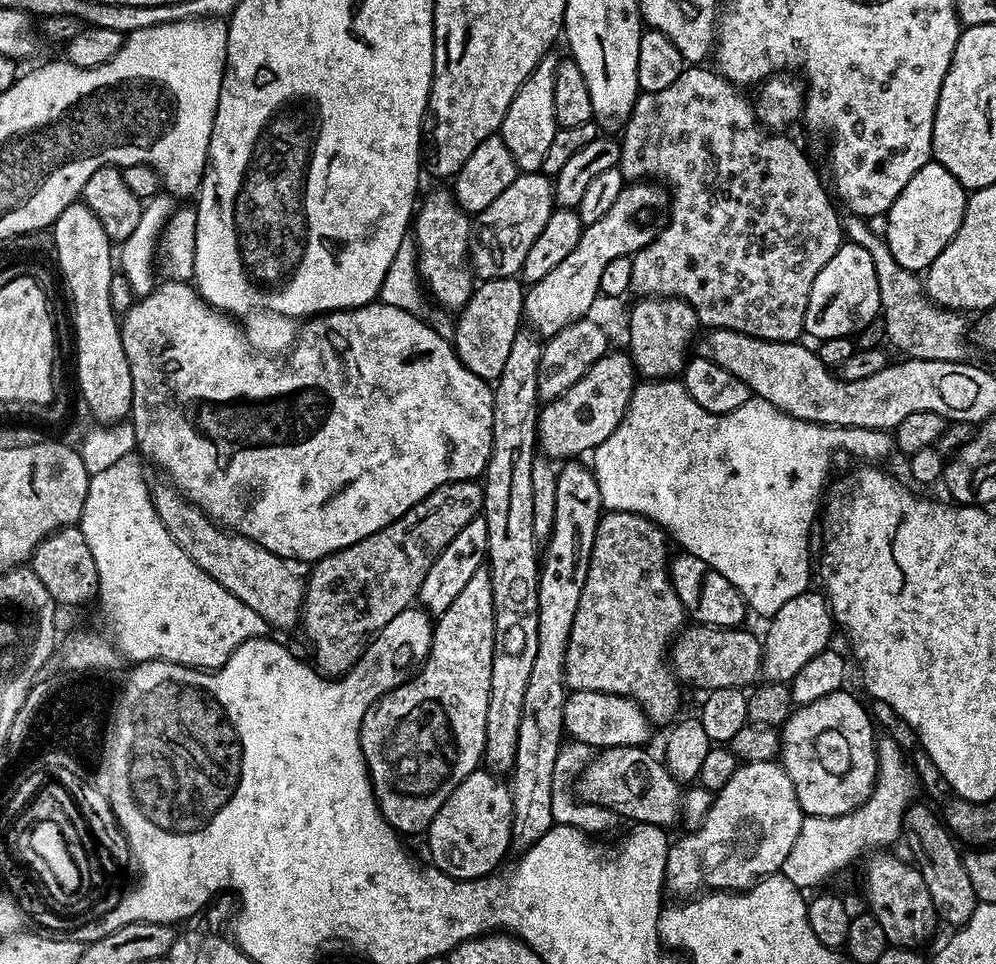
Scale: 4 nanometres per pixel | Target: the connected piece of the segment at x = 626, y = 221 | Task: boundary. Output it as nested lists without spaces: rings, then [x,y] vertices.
[[[625,183],[622,194],[618,194],[614,206],[610,206],[610,210],[606,210],[606,214],[602,214],[602,218],[598,218],[598,222],[584,225],[584,232],[578,238],[578,246],[574,250],[570,250],[568,257],[562,258],[562,262],[558,262],[558,266],[554,266],[554,270],[550,270],[550,274],[546,274],[546,278],[542,278],[525,291],[524,320],[527,327],[541,337],[547,338],[558,334],[558,330],[570,326],[575,320],[585,319],[591,313],[588,311],[591,310],[596,296],[601,295],[600,283],[606,266],[609,262],[614,262],[614,258],[632,257],[639,248],[645,248],[650,242],[654,242],[654,238],[658,238],[660,231],[668,225],[669,207],[669,189],[659,183]]]

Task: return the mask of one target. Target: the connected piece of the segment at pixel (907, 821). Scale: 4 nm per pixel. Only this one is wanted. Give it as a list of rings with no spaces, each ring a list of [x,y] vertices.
[[[920,802],[913,803],[904,816],[903,839],[908,839],[908,848],[912,851],[911,859],[922,874],[922,882],[926,882],[926,890],[930,890],[930,902],[934,902],[934,910],[941,921],[951,926],[967,924],[970,914],[974,914],[977,898],[974,886],[970,886],[970,874],[964,865],[964,858],[957,841],[951,832],[944,827],[941,817],[936,816]]]

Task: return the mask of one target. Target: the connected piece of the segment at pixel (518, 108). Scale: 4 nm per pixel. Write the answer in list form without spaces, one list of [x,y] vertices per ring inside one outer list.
[[[549,54],[542,57],[538,66],[530,70],[526,82],[518,86],[518,94],[514,94],[514,102],[510,102],[510,110],[506,110],[506,118],[502,118],[500,123],[498,135],[502,142],[506,142],[506,150],[510,150],[510,158],[514,158],[520,172],[540,171],[558,127],[554,114],[554,74],[558,60],[554,56]]]

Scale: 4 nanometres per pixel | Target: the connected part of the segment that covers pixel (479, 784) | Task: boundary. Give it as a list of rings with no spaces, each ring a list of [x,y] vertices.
[[[491,770],[466,774],[430,822],[426,839],[431,863],[455,880],[483,880],[493,875],[512,848],[512,790],[500,780]]]

